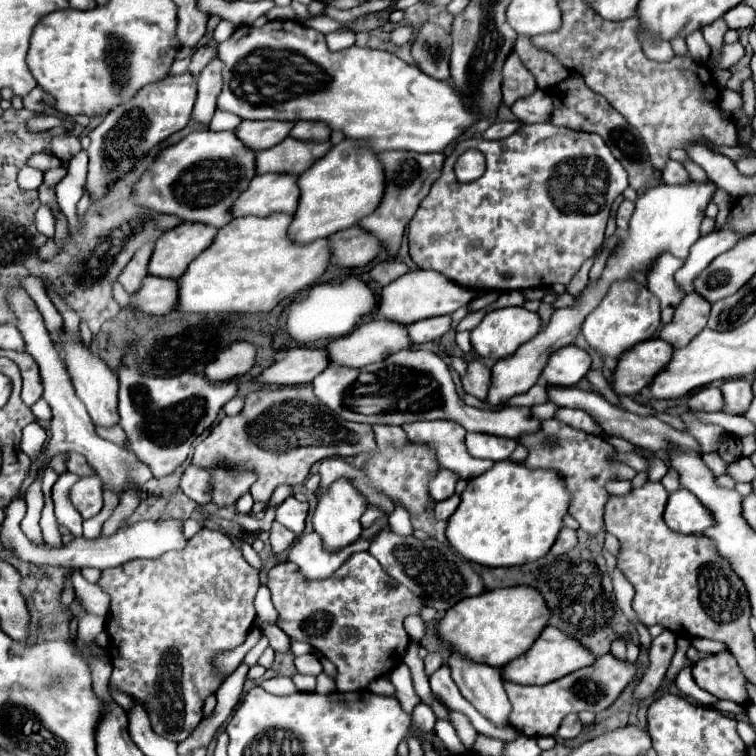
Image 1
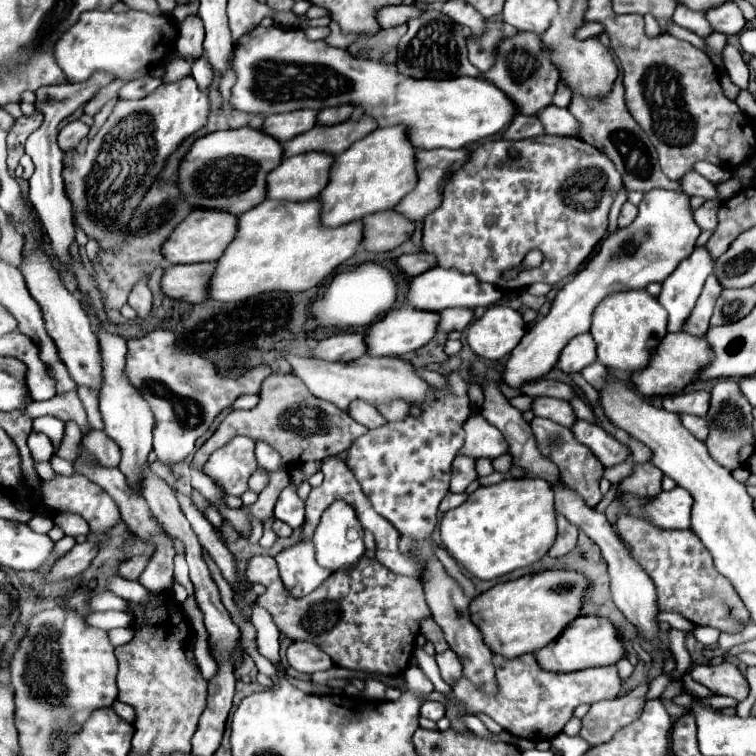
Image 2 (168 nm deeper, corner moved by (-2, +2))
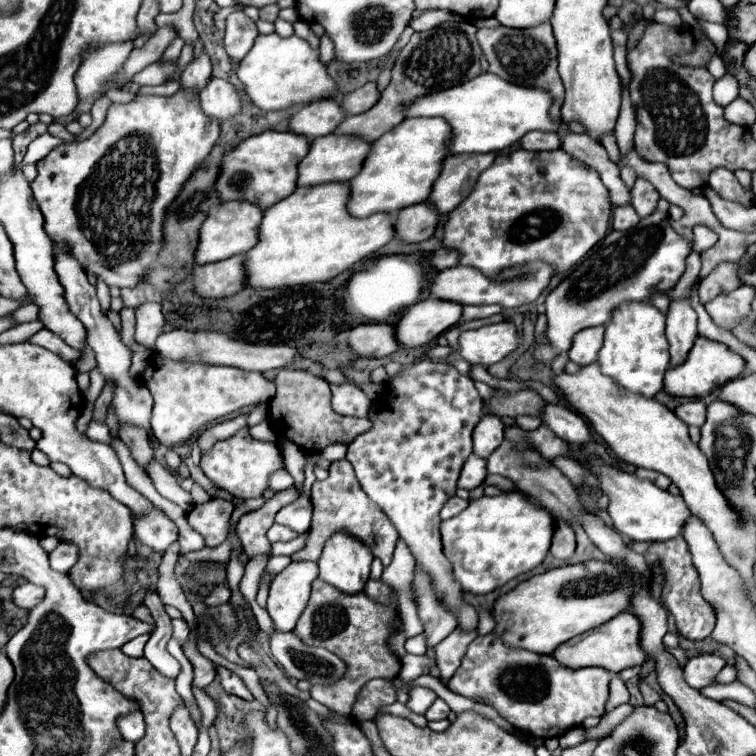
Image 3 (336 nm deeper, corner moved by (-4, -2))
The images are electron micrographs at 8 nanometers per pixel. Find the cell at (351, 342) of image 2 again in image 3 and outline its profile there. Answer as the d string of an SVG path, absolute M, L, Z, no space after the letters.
M360 324L352 328L348 346L360 358L384 358L398 350L394 326L390 324Z

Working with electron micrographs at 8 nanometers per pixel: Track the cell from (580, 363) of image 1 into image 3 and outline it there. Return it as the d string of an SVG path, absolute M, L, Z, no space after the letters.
M604 326L580 330L580 334L574 336L574 344L568 352L568 358L572 362L576 362L578 366L588 366L588 364L596 362L598 350L602 344L602 334L604 334Z

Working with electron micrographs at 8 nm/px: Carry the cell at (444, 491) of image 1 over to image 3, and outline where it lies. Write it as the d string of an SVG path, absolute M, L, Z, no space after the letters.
M472 454L466 462L464 462L464 468L462 468L462 474L460 474L460 480L458 480L458 488L466 488L466 490L472 490L476 486L480 486L486 478L484 474L484 464L486 460L484 458L478 458L476 454Z

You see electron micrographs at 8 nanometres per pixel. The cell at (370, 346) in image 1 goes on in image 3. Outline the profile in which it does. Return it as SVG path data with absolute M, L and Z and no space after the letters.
M432 298L412 304L394 326L398 344L402 348L420 348L430 344L460 320L460 308L460 304Z

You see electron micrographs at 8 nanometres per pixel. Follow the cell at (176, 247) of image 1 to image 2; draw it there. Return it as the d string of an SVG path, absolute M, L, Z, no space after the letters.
M192 210L186 220L178 224L178 228L172 232L172 236L162 246L162 254L172 264L196 264L196 262L214 262L218 260L226 246L236 236L236 222L238 216L230 216L230 212L210 212L210 210Z

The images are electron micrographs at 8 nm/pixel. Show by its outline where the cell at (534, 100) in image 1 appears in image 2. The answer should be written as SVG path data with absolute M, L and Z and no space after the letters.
M552 104L544 112L540 112L538 118L544 124L546 134L554 134L554 136L574 136L574 138L580 136L578 122L576 122L576 118L566 108L562 110L562 108L558 108L558 106Z

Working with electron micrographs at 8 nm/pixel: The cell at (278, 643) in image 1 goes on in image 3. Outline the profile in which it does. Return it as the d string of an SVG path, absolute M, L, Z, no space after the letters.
M152 460L150 466L148 466L148 470L150 470L150 478L152 478L152 482L154 482L154 486L156 486L156 490L158 490L160 496L164 496L170 502L178 504L186 514L192 512L194 500L192 500L190 492L182 490L180 482L176 480L176 476L168 468L164 468L156 460Z

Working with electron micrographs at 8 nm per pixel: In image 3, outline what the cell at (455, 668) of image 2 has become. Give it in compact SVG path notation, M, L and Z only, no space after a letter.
M456 628L448 640L440 642L434 650L436 650L436 664L440 668L440 678L442 680L450 680L454 676L454 672L460 668L462 658L466 654L468 644L476 638L476 632L460 632L460 628Z

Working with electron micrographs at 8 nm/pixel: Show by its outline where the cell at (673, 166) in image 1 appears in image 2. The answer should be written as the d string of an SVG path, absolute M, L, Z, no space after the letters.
M688 172L688 176L684 176L680 184L688 196L700 196L704 200L720 200L716 186L708 182L704 176L700 176L698 172Z

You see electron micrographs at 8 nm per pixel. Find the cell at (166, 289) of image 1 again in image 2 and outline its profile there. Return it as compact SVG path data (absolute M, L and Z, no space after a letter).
M216 262L170 266L162 278L162 290L166 296L176 300L190 304L204 302L208 298L208 286L214 276L214 268Z

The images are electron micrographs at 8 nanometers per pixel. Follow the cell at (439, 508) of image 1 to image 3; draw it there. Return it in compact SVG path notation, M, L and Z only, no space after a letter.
M454 496L454 498L450 498L450 500L444 504L444 508L442 508L442 512L440 512L440 518L442 518L442 520L448 520L448 518L460 514L464 508L468 508L468 500L462 500L462 498Z

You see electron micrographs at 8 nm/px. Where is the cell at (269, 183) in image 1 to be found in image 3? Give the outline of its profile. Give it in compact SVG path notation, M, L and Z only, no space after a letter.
M322 136L310 144L310 152L298 164L298 186L318 186L328 182L348 182L360 170L364 154L368 154L370 142L356 140L356 136Z

